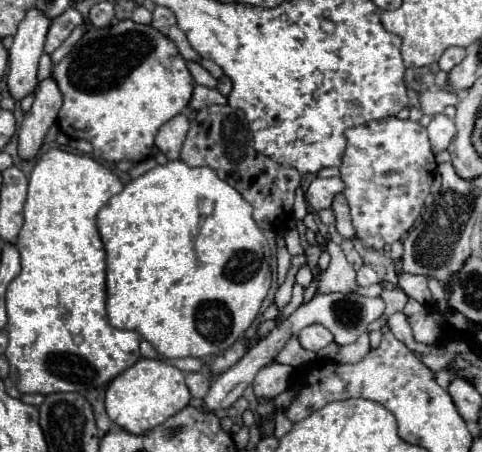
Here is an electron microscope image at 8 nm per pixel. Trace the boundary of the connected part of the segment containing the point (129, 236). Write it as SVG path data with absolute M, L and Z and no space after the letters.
M181 159L167 161L165 165L157 165L151 171L143 173L141 177L129 181L123 191L109 199L109 203L97 213L97 229L101 235L101 241L107 251L107 313L109 323L115 329L129 329L137 331L143 339L147 339L159 355L165 355L169 359L173 357L211 357L219 355L225 349L229 349L241 335L251 327L255 321L263 299L269 293L271 285L271 267L267 261L267 241L257 223L251 217L251 205L241 197L237 189L233 189L229 183L221 181L217 173L209 167L189 167Z

